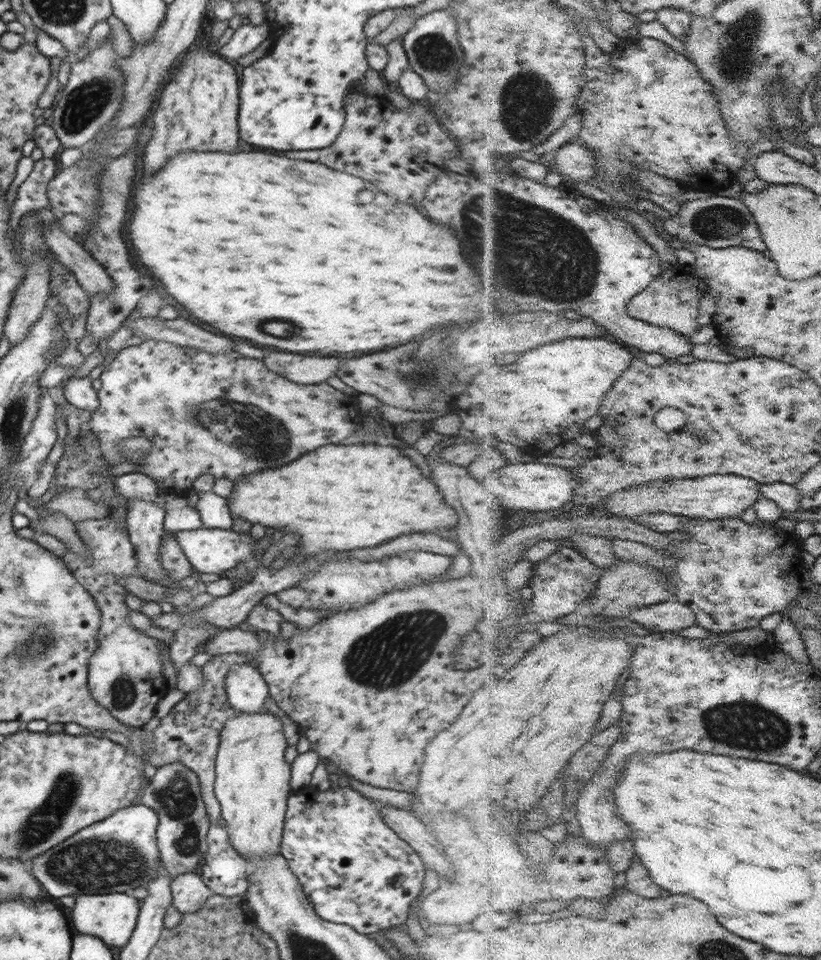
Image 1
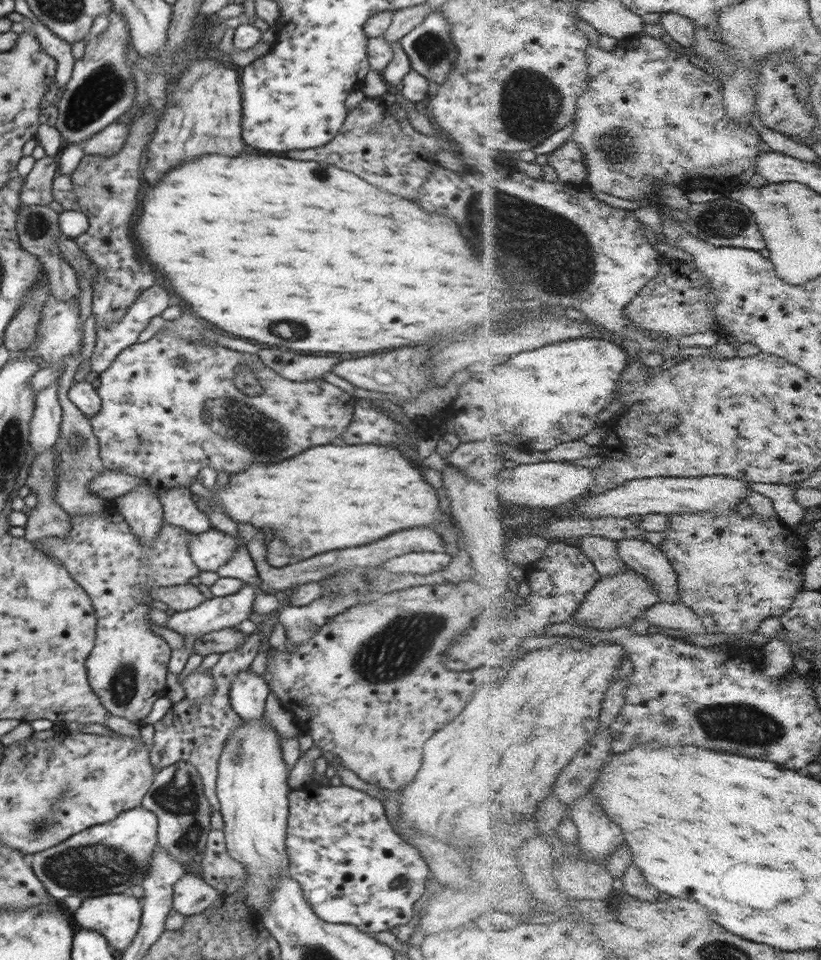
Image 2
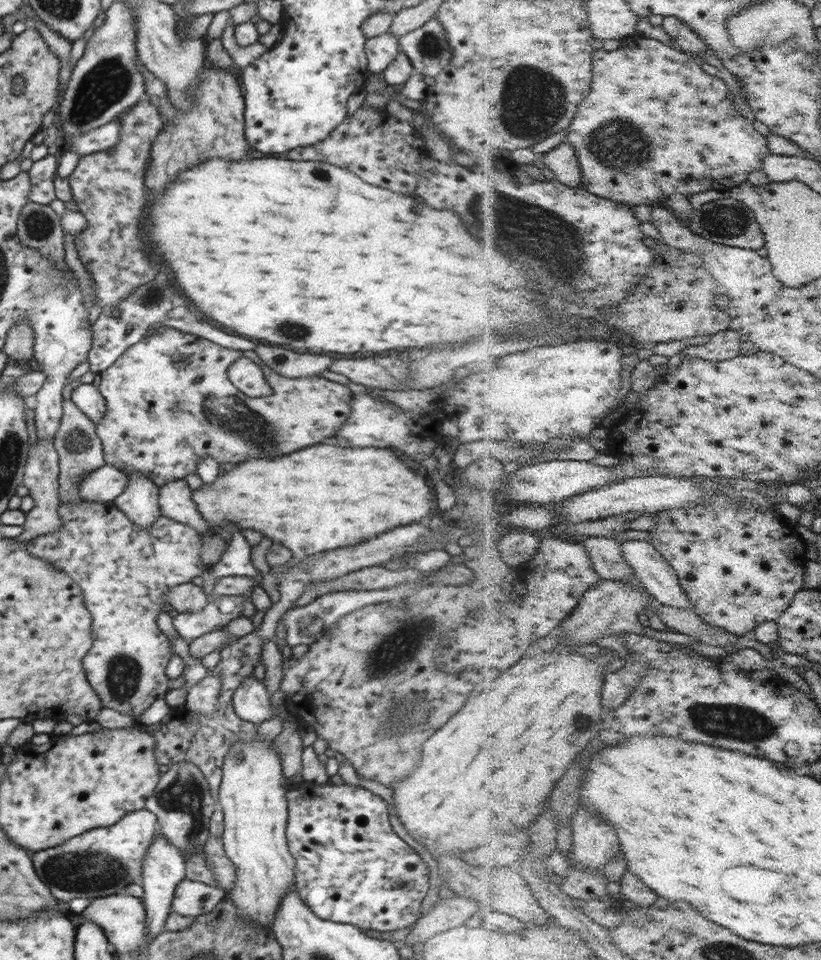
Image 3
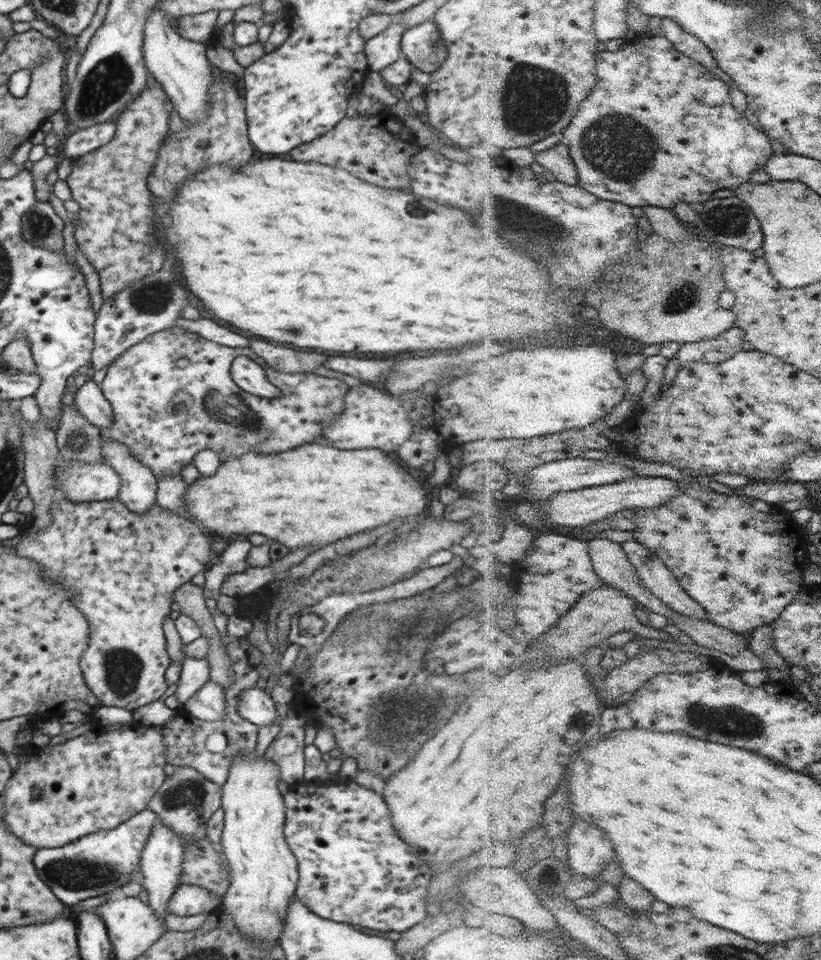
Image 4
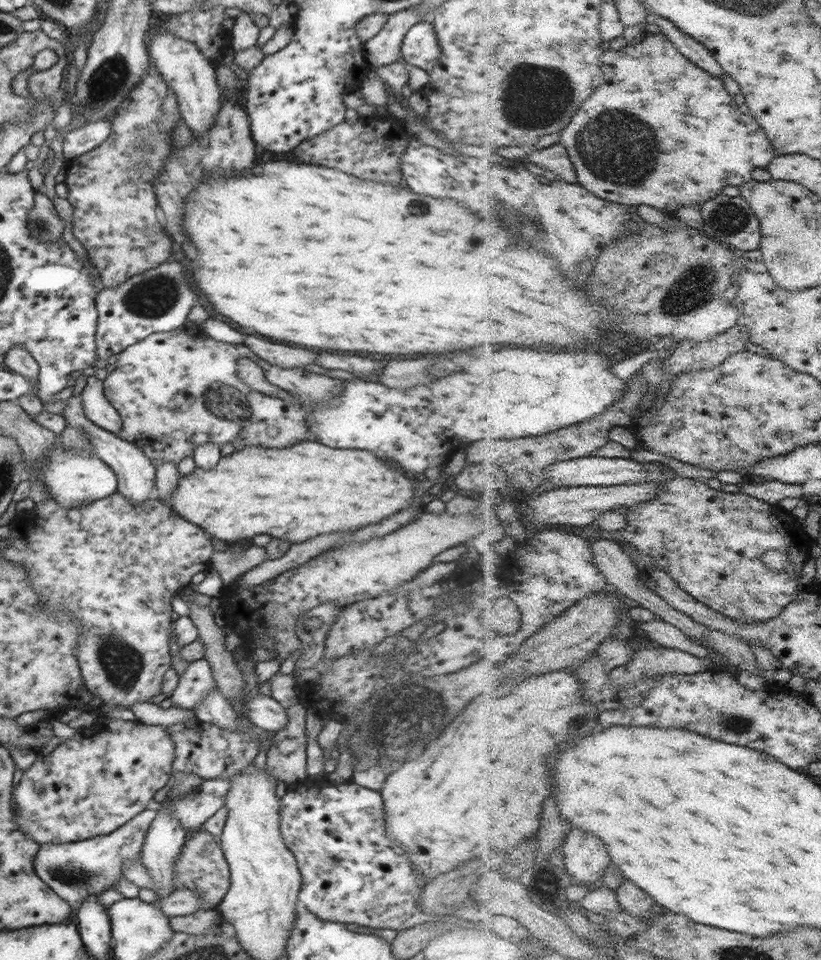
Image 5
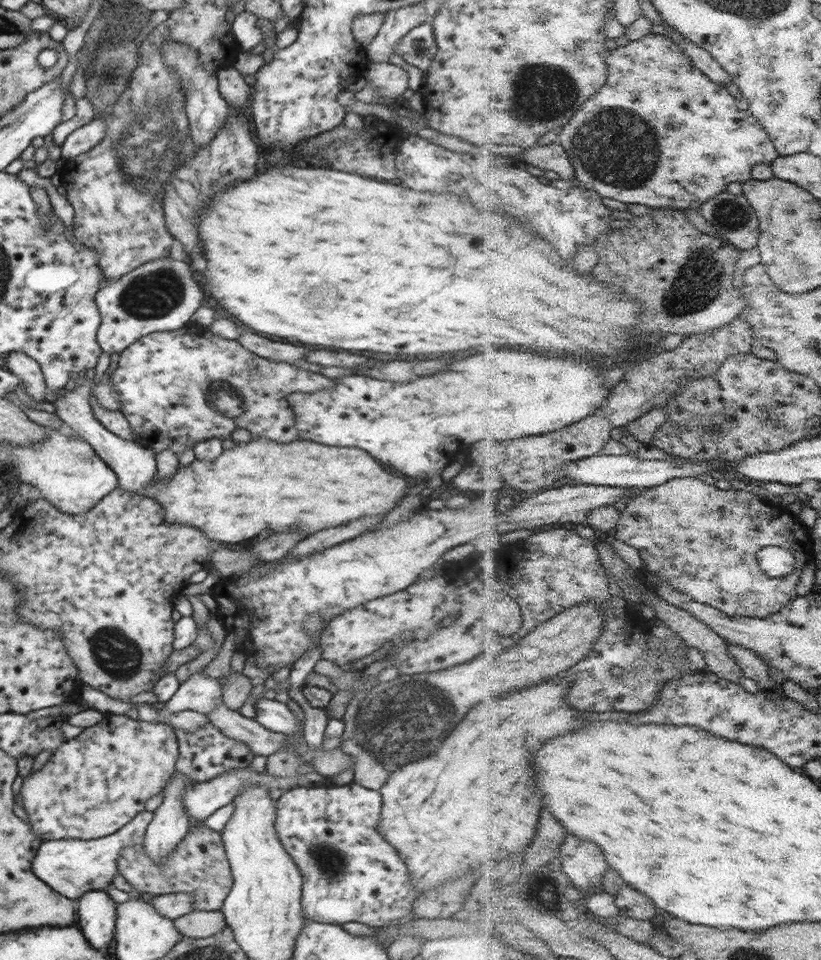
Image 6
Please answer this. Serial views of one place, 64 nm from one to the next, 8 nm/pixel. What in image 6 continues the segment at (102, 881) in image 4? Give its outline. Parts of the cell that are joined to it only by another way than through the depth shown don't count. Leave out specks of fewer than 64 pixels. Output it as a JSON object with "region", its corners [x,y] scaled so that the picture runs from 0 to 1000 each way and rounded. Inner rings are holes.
{"region":[[[174,845],[146,865],[125,873],[54,876],[39,896],[39,908],[61,925],[85,938],[96,936],[111,927],[127,927],[136,920],[139,913],[145,910],[144,895],[147,888],[156,882],[174,880],[185,851],[185,846]]]}

